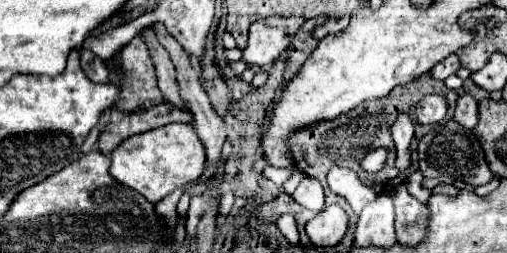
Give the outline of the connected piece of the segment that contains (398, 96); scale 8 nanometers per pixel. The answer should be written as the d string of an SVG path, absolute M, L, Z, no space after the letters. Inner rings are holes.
M424 75L412 83L408 83L406 87L396 87L394 91L390 91L390 95L386 99L376 99L376 101L370 101L370 103L364 103L362 107L356 107L354 111L348 111L346 115L340 115L336 121L330 121L330 123L318 123L314 127L306 127L302 131L296 131L292 135L292 155L294 155L294 161L296 161L296 167L302 169L308 177L314 177L322 183L324 187L324 193L326 193L326 203L336 203L340 205L348 217L350 217L350 229L354 229L358 217L354 213L350 213L350 205L344 197L340 195L334 195L330 189L328 189L328 183L326 183L326 175L330 171L330 167L338 165L338 167L348 167L352 171L358 171L360 179L364 185L378 185L378 187L372 187L376 193L382 193L384 191L384 185L394 179L398 175L398 169L394 167L392 171L380 171L376 175L368 175L366 171L362 171L360 167L360 161L366 157L368 151L376 149L376 147L388 147L388 151L394 151L394 143L392 143L392 137L390 137L390 123L396 119L398 113L410 113L414 115L414 107L416 103L424 97L424 95L430 95L430 93L438 93L438 95L444 95L446 93L446 87L436 81L436 79L430 79L430 75Z

